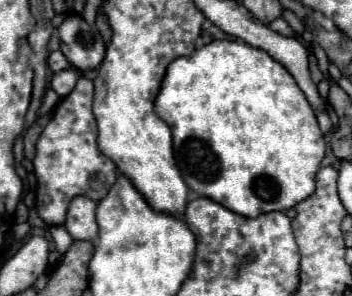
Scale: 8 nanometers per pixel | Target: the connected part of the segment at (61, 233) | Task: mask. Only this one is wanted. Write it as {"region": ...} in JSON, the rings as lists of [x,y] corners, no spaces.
{"region":[[[51,227],[51,235],[53,235],[53,241],[55,241],[55,249],[57,249],[57,245],[61,245],[61,247],[59,247],[61,253],[67,249],[67,247],[63,247],[63,245],[71,245],[71,241],[73,241],[65,227]]]}

